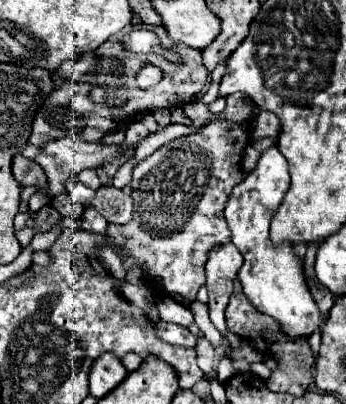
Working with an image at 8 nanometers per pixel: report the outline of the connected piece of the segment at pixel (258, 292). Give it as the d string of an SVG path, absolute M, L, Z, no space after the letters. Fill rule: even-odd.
M272 146L262 152L258 166L250 172L230 194L226 204L226 220L232 232L232 242L244 256L244 264L238 270L238 278L242 282L246 298L258 308L258 312L274 316L278 324L282 324L282 332L290 336L290 340L308 338L322 324L322 312L318 310L302 272L302 260L294 254L290 244L272 244L268 238L270 218L276 214L286 190L290 188L288 162L282 152Z

